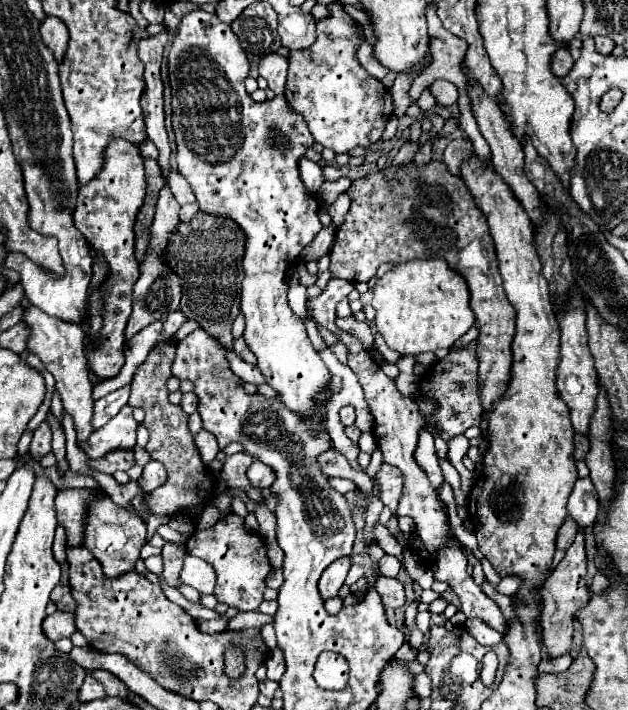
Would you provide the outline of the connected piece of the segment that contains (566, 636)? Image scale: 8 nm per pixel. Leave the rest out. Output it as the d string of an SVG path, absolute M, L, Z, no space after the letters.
M580 529L574 543L568 547L564 559L560 561L560 565L554 567L554 571L546 579L544 587L540 589L540 595L542 595L542 617L540 617L542 643L546 645L550 659L566 655L570 651L572 631L574 631L574 627L572 627L574 613L580 607L584 607L586 601L590 601L590 593L588 593L588 585L586 585L584 575L586 575L586 551L584 551L584 535Z

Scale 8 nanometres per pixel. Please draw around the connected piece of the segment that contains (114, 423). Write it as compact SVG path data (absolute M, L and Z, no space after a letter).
M124 405L120 409L120 413L110 419L110 423L106 423L102 429L94 431L88 439L86 445L80 445L80 449L90 457L90 459L98 459L104 457L108 451L112 449L130 449L136 445L136 421L132 417L132 407Z

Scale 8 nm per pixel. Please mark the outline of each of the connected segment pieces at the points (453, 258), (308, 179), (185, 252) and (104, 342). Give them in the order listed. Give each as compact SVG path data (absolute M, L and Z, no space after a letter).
M430 161L422 167L408 163L400 169L386 167L356 179L346 193L350 195L352 203L330 251L332 277L342 277L352 283L370 281L380 263L386 261L406 263L412 259L444 257L450 269L458 271L470 287L470 307L476 315L476 327L480 329L480 395L482 407L488 411L490 405L504 395L510 381L516 311L502 287L496 249L486 217L478 209L464 181L450 175L442 161Z
M302 159L300 161L300 175L302 175L302 181L306 185L306 189L310 189L312 193L318 191L318 187L324 183L324 175L322 175L322 167L314 161L308 161L308 159Z
M196 213L192 223L180 223L178 233L166 245L166 263L180 277L182 299L178 311L194 319L210 337L232 351L232 323L240 313L240 283L244 277L244 233L230 219Z
M114 139L106 149L104 167L84 187L80 187L74 209L74 225L88 241L90 249L108 263L108 277L102 283L106 305L102 305L102 329L94 337L94 349L86 353L88 367L98 379L112 379L124 367L124 329L132 313L132 285L138 281L138 261L134 257L134 221L146 197L144 159L138 149L124 139Z

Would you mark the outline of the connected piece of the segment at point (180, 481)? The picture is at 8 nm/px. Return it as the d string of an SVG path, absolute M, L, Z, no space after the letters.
M174 343L162 345L160 349L152 349L148 359L136 369L136 375L132 379L132 395L130 395L130 405L132 407L142 407L146 411L144 425L150 431L150 439L146 443L146 451L150 453L152 459L160 461L168 469L168 481L154 489L148 499L144 501L146 507L161 516L172 516L178 511L184 511L188 515L198 515L202 513L204 503L210 499L214 493L214 475L206 471L206 467L200 461L198 449L194 445L194 437L188 431L188 415L182 411L180 405L172 405L168 401L168 389L166 381L172 377L172 361L174 361L176 347Z

